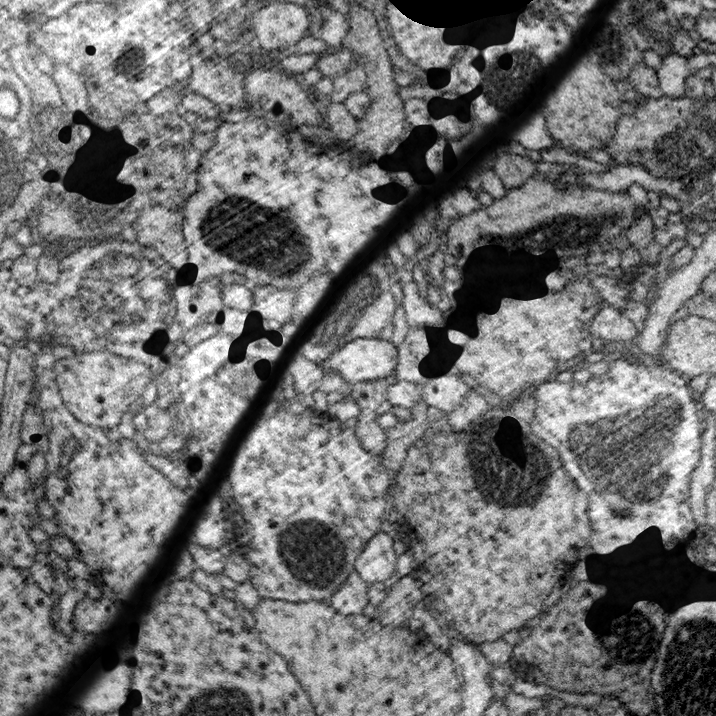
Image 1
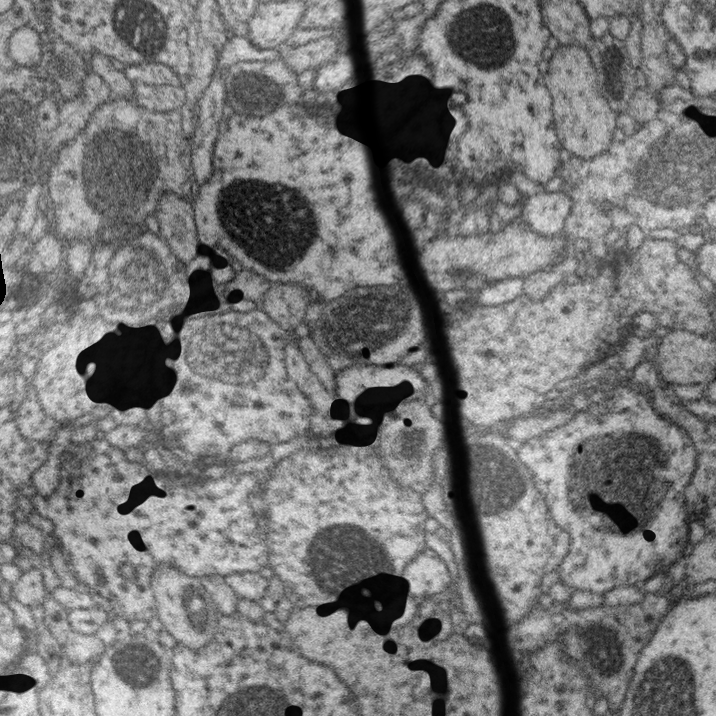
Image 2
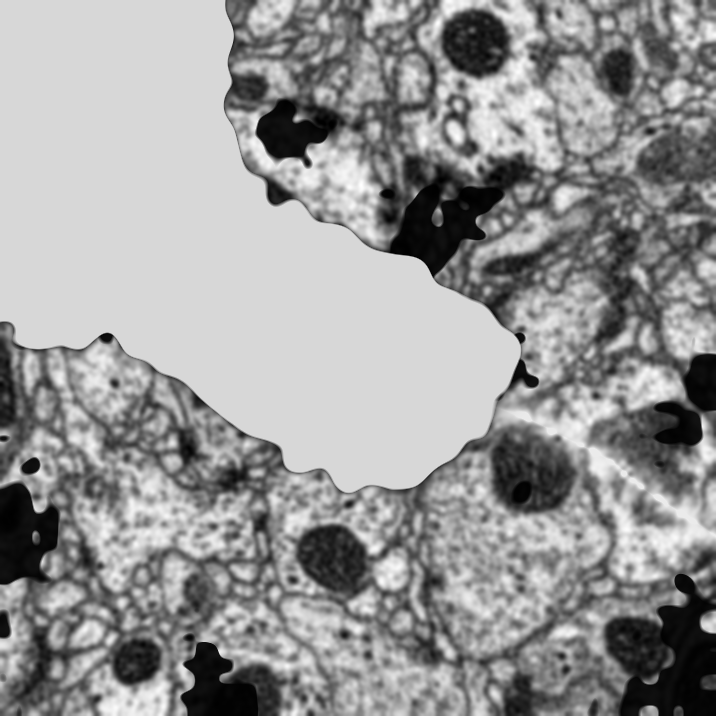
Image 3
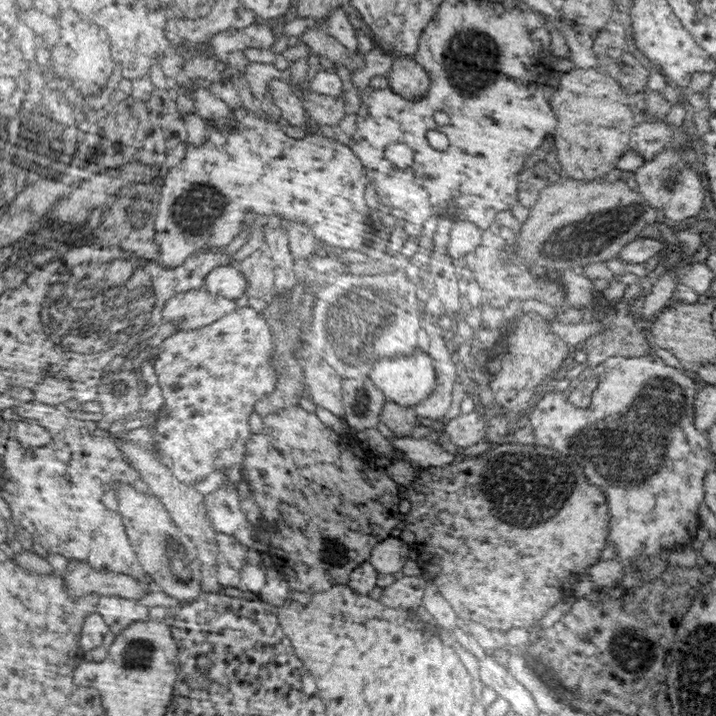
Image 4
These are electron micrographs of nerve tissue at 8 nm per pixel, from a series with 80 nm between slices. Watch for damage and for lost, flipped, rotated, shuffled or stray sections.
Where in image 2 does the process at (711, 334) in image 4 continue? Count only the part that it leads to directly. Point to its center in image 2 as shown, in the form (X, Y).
(685, 358)

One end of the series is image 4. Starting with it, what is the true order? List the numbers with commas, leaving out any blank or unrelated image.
4, 1, 3, 2

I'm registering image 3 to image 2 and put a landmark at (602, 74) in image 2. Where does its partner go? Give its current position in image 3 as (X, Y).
(610, 76)

